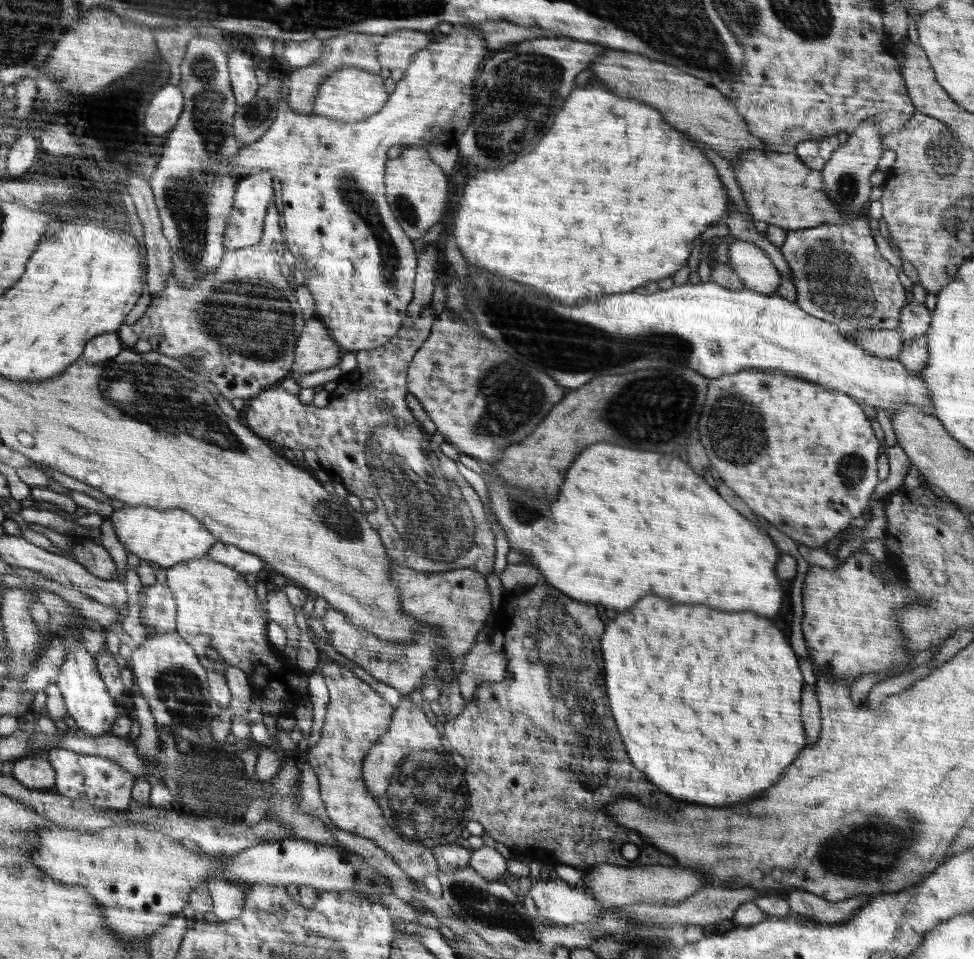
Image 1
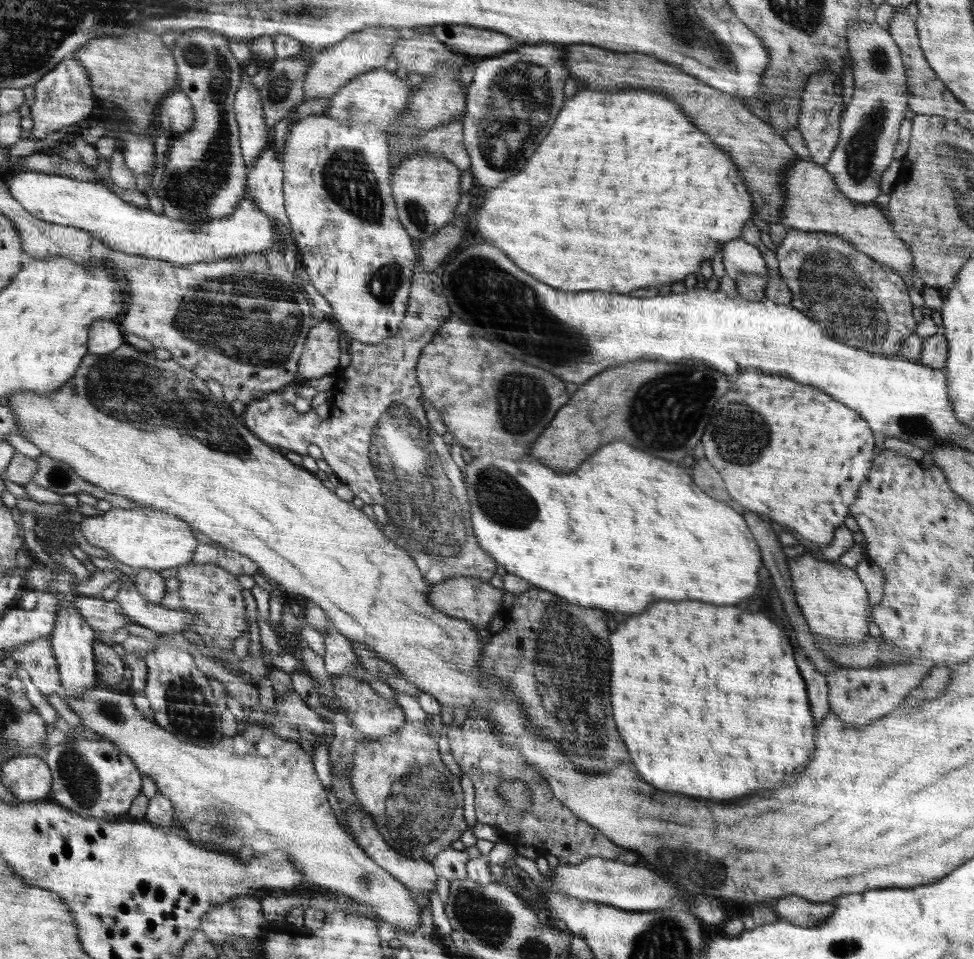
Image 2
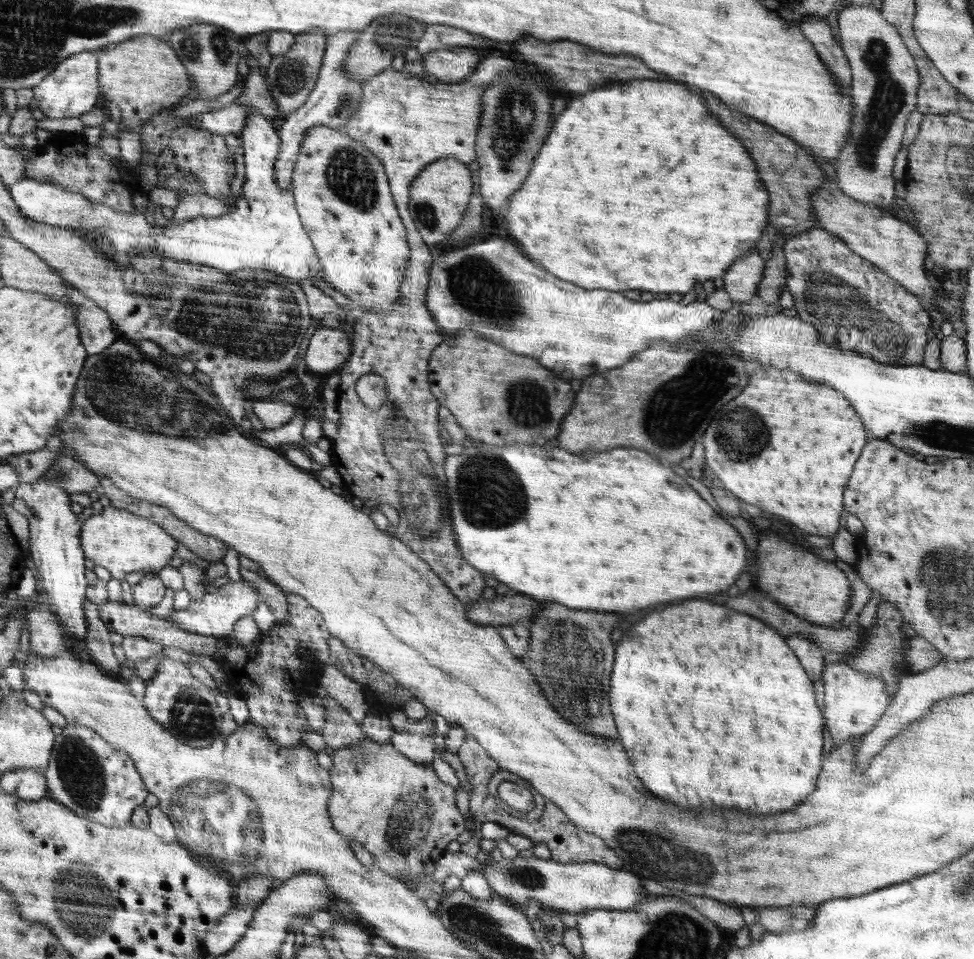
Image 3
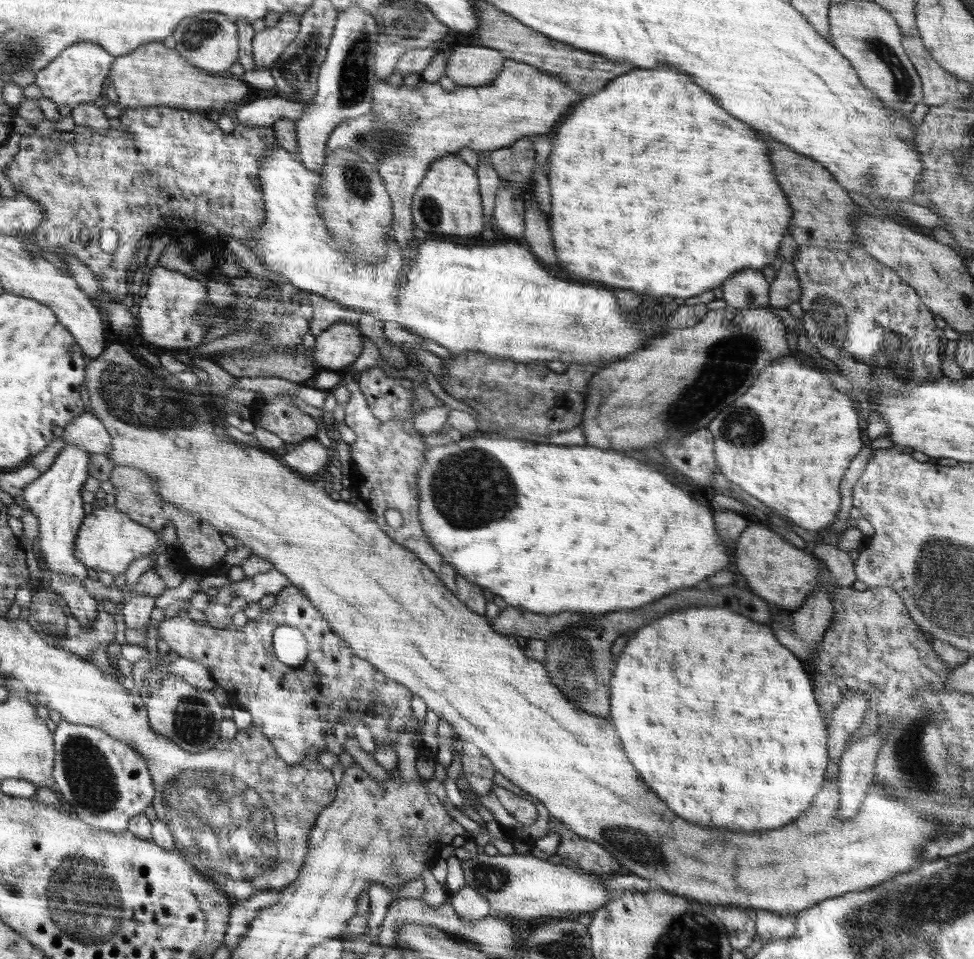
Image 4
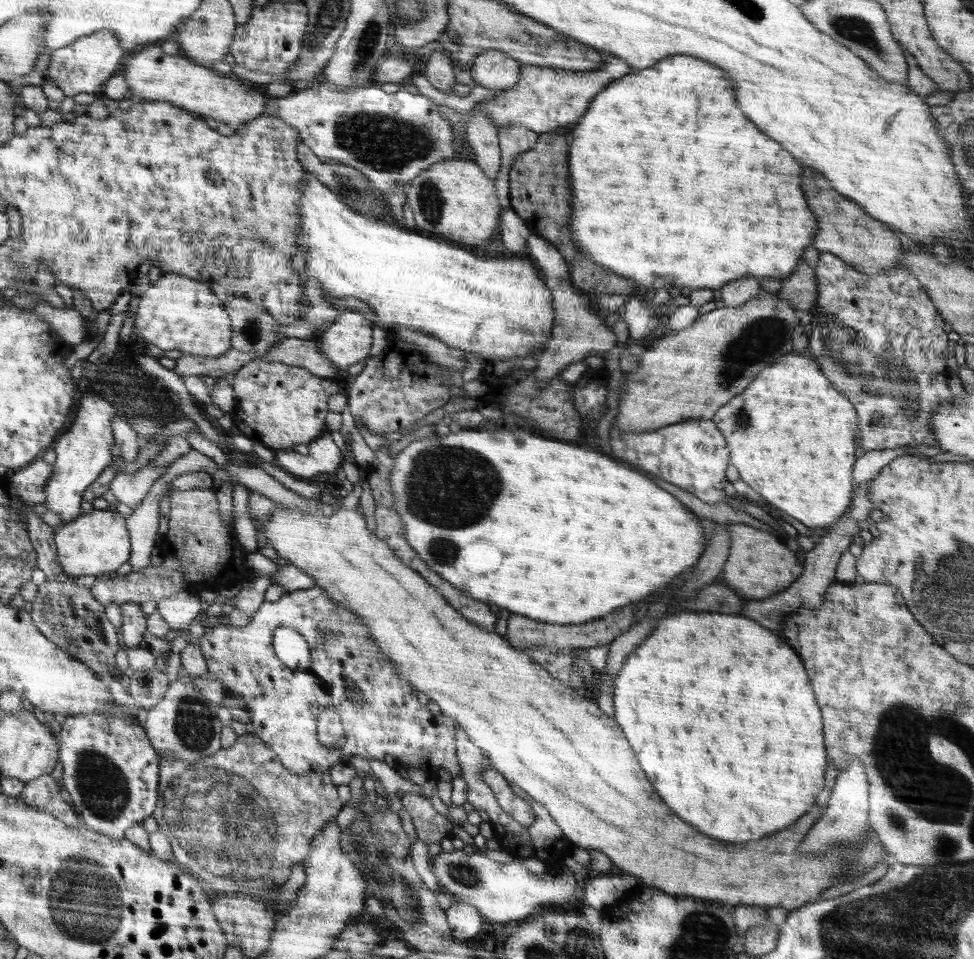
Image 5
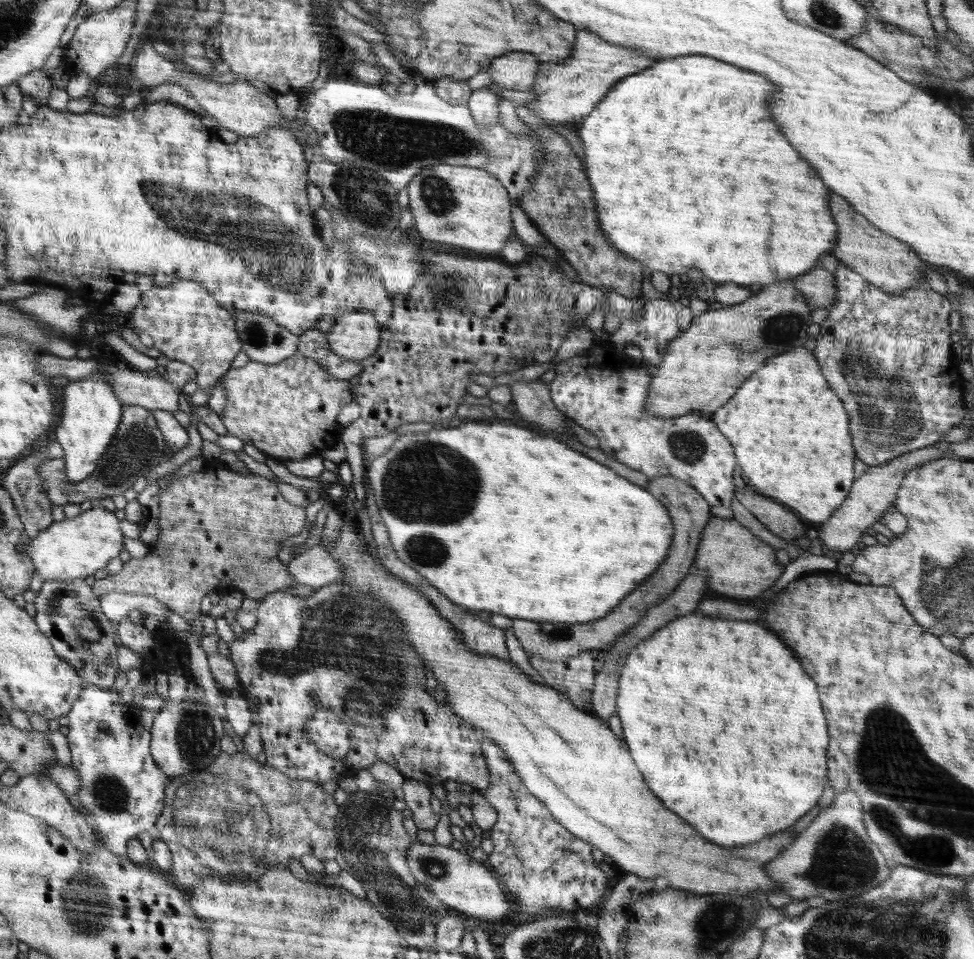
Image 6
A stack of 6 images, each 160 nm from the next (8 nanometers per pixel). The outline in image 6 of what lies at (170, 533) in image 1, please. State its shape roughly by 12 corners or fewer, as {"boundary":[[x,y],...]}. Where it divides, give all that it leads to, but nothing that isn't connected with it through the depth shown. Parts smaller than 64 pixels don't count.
{"boundary":[[98,503],[26,551],[43,581],[85,579],[116,558],[120,520]]}

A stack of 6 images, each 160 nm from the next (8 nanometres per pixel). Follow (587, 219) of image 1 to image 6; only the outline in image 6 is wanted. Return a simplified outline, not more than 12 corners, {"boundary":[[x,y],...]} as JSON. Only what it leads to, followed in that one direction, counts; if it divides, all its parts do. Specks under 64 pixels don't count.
{"boundary":[[710,56],[577,134],[628,259],[716,285],[832,253],[828,188]]}

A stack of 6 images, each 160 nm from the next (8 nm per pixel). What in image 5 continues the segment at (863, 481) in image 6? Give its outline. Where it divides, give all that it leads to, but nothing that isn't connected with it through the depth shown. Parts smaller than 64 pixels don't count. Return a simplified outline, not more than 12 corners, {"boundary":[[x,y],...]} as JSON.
{"boundary":[[867,484],[805,554],[784,591],[750,600],[742,616],[772,632],[799,606],[823,603],[837,564],[872,511]]}

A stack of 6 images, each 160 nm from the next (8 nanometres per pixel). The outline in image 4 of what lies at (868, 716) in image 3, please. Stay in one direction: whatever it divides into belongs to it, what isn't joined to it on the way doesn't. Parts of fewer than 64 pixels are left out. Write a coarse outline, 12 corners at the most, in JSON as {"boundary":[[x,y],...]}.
{"boundary":[[847,690],[827,727],[830,762],[864,720],[868,697]]}

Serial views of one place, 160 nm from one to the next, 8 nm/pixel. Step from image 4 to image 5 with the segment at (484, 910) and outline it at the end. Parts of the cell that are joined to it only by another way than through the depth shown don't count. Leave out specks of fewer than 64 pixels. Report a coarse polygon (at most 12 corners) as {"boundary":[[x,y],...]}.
{"boundary":[[469,900],[454,901],[445,910],[456,943],[473,938],[482,928]]}

